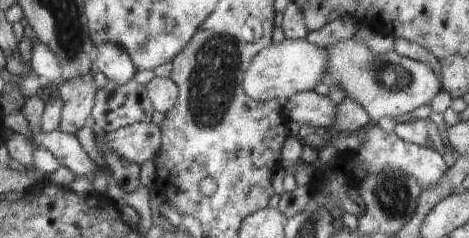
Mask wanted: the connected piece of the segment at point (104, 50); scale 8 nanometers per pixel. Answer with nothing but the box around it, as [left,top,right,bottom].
[94,42,138,86]

